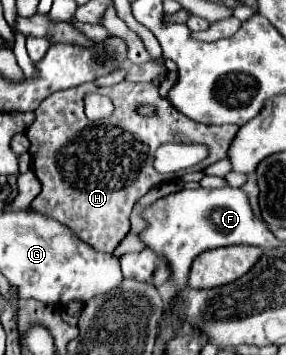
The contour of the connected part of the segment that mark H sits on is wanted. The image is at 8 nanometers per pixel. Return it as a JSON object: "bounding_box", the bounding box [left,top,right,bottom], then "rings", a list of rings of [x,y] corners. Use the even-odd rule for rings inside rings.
{"bounding_box":[26,82,238,252],"rings":[[[94,82],[82,84],[78,88],[62,90],[52,96],[48,96],[36,110],[34,110],[34,122],[26,130],[26,136],[30,140],[30,156],[32,156],[32,170],[42,182],[42,192],[32,200],[32,210],[48,214],[58,218],[62,224],[72,228],[84,242],[94,246],[102,252],[112,252],[120,240],[128,234],[130,224],[130,212],[138,198],[142,198],[148,190],[154,186],[160,186],[162,182],[174,180],[174,174],[160,174],[154,170],[154,152],[160,144],[166,142],[202,142],[210,148],[210,156],[202,162],[202,170],[226,156],[226,150],[230,142],[234,140],[238,132],[238,126],[202,126],[198,122],[190,122],[184,114],[178,114],[166,102],[164,96],[158,96],[158,88],[154,84],[132,84],[132,82],[120,82],[110,88],[98,88]],[[88,92],[100,92],[114,102],[114,114],[102,122],[92,122],[84,114],[84,96]],[[140,106],[154,106],[154,114],[144,116],[138,112]]]}

